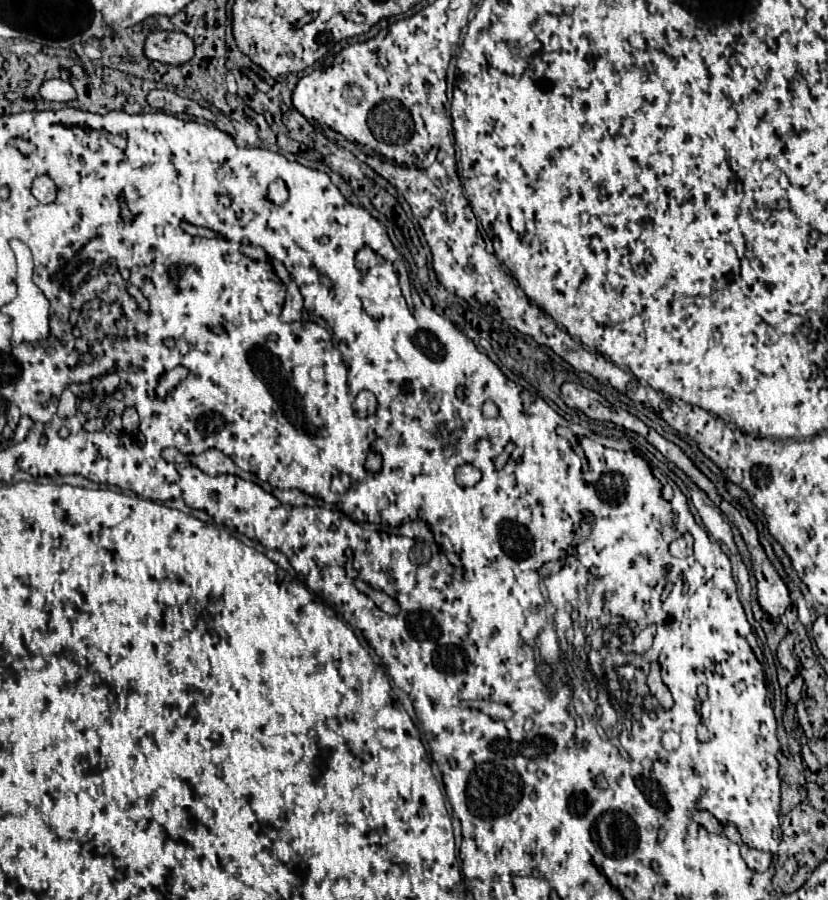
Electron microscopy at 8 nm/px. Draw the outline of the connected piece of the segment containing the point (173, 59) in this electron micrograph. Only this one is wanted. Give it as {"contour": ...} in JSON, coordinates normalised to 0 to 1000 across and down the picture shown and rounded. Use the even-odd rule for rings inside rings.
{"contour":[[[184,36],[176,42],[174,60],[179,67],[188,67],[203,73],[220,73],[232,67],[234,49],[222,36]]]}

